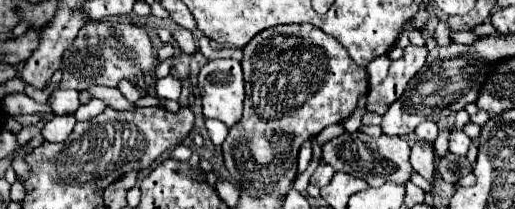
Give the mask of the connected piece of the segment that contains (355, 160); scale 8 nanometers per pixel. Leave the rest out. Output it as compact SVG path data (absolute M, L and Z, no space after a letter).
M344 132L342 136L330 140L326 146L322 146L322 160L328 162L334 170L352 174L356 178L362 178L368 182L368 186L382 186L386 182L404 184L414 174L414 168L410 166L410 146L400 136L386 136L370 138L362 132Z

